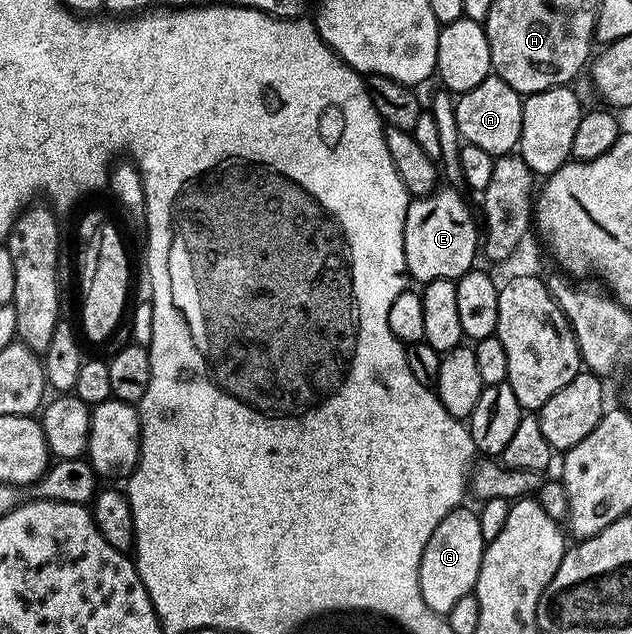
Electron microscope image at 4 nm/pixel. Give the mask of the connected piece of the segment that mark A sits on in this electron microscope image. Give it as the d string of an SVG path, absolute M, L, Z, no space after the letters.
M497 76L485 78L467 93L458 94L455 102L457 131L466 144L489 151L491 157L506 157L521 139L523 97L505 79Z

